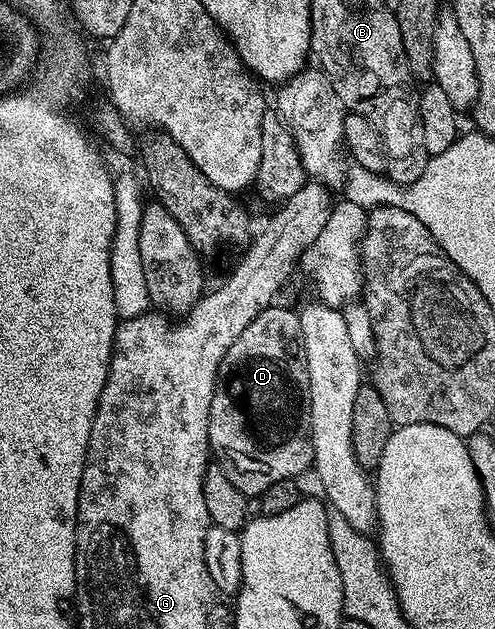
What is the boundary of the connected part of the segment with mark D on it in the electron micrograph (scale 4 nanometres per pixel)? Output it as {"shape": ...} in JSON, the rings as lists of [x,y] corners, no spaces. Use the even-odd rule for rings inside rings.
{"shape":[[[271,305],[262,310],[248,325],[248,329],[244,329],[244,333],[240,333],[240,337],[236,337],[236,341],[232,341],[232,345],[228,345],[228,353],[224,353],[222,363],[218,366],[218,380],[212,393],[212,409],[208,409],[210,449],[211,452],[218,454],[219,451],[222,454],[219,459],[217,456],[216,466],[224,469],[228,481],[232,481],[232,485],[236,485],[236,489],[240,489],[240,493],[244,493],[248,497],[262,495],[264,489],[268,489],[268,485],[276,485],[276,481],[297,480],[298,475],[311,470],[314,462],[314,450],[312,449],[312,437],[310,436],[310,382],[308,381],[308,365],[304,353],[304,337],[300,329],[300,317],[297,310],[292,309],[292,311],[289,311],[286,307],[278,306]]]}

